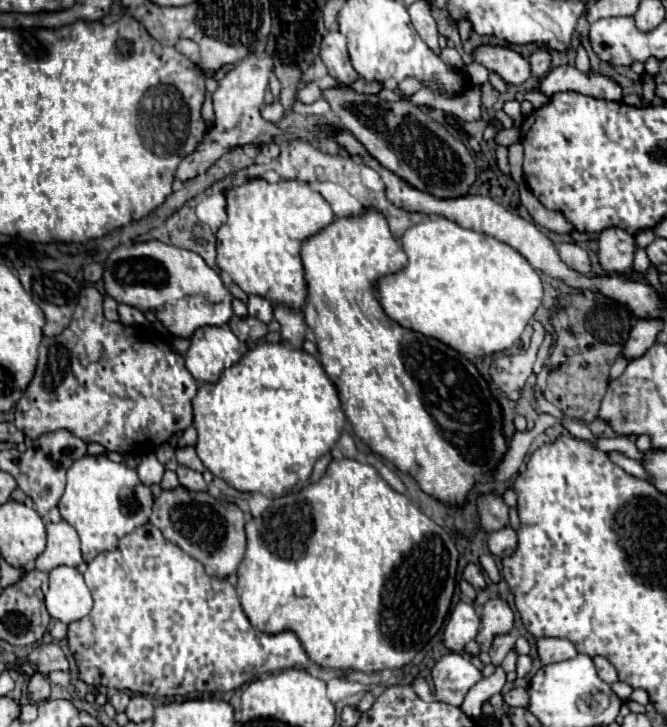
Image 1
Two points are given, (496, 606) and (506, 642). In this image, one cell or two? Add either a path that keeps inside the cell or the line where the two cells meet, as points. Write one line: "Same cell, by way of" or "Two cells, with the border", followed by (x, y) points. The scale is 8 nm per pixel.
Two cells, with the border (491, 663), (488, 651), (490, 651), (494, 637), (511, 633)

